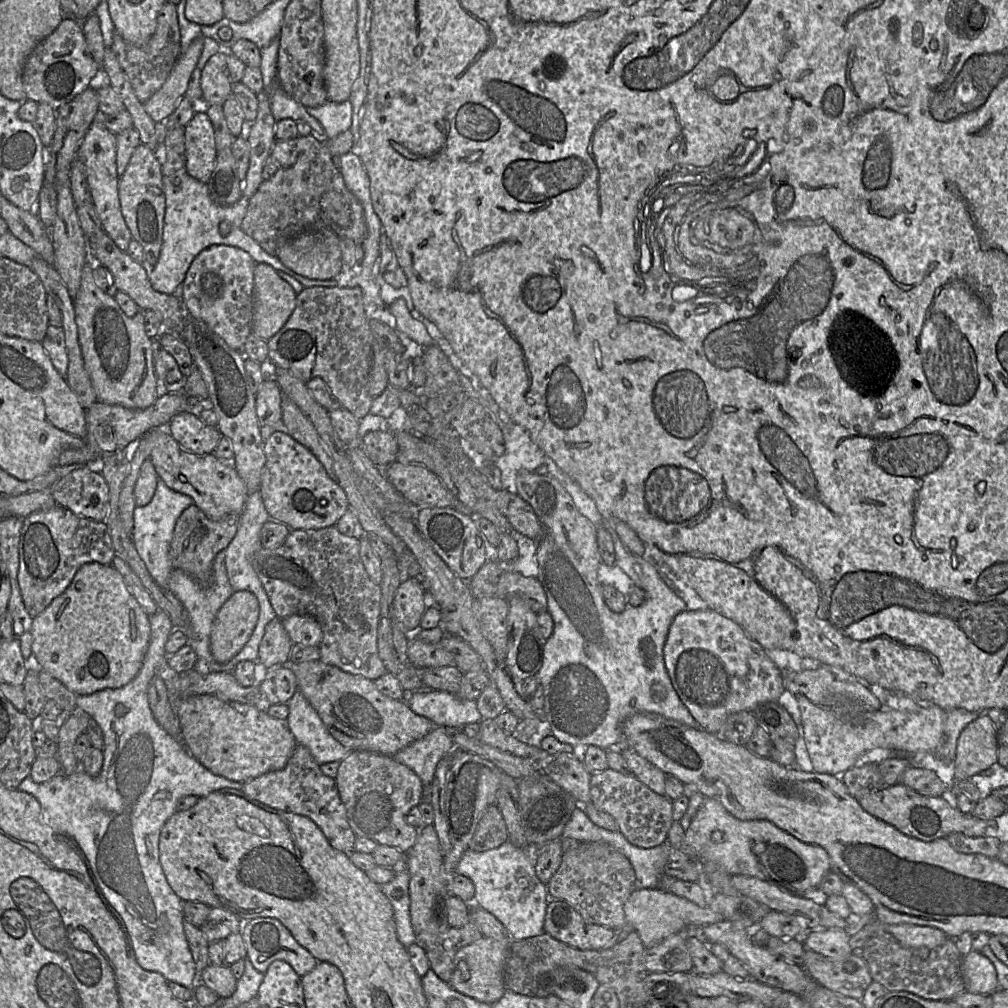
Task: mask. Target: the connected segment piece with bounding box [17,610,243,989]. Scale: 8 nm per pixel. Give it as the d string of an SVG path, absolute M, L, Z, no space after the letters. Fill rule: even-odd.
M163 610L149 615L149 621L150 641L138 674L123 687L77 696L77 708L89 714L103 733L103 766L99 775L92 777L81 769L71 775L59 773L43 783L36 783L28 776L17 789L37 799L53 829L76 840L104 897L122 917L140 967L160 973L168 982L193 989L195 963L184 933L183 901L170 887L163 872L159 858L160 833L167 820L177 811L180 798L188 795L201 798L223 788L242 790L243 783L213 774L188 752L180 740L170 736L155 720L149 706L148 686L153 676L166 665L165 644L173 626Z

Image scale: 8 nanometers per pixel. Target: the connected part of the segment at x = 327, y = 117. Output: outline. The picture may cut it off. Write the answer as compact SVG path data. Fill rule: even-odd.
M326 101L319 107L307 107L307 112L322 125L329 139L347 131L352 123L352 105L344 102Z

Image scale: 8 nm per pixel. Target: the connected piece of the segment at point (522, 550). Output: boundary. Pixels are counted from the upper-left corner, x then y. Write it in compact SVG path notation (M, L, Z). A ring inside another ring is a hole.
M510 530L510 533L517 542L518 555L513 560L500 562L501 569L506 572L519 573L525 577L537 577L536 540L513 530Z

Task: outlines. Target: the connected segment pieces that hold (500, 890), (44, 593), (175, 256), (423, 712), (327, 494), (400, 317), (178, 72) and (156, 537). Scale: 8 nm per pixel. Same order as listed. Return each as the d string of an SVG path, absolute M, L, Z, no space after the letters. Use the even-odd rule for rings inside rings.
M508 840L497 848L483 852L467 849L457 863L455 873L468 877L474 885L475 893L470 905L481 907L491 913L505 927L510 939L521 940L545 932L543 929L544 919L550 898L547 885L542 883L535 873L534 858L530 849L516 847Z
M60 505L35 511L23 519L19 542L17 580L26 610L32 617L37 616L69 586L75 573L83 564L98 562L111 565L115 555L116 552L105 522L78 516Z
M182 169L175 173L176 177L170 179L168 176L163 176L163 187L166 198L166 210L163 226L163 239L158 261L154 265L154 268L149 272L148 278L152 288L160 293L164 294L176 294L185 278L186 271L188 270L191 262L197 254L211 245L228 245L238 247L246 251L256 263L267 263L277 271L283 271L284 273L292 276L299 281L305 288L314 286L323 287L340 287L339 278L333 278L329 280L313 280L299 275L283 265L276 256L269 255L252 237L247 235L241 229L241 223L247 211L248 198L242 197L232 205L219 206L215 204L208 192L207 183L203 183L193 177L191 177L186 169ZM222 221L228 221L231 224L231 230L222 235L219 231L219 225Z
M422 688L411 694L405 693L403 701L414 713L447 729L462 729L467 724L482 720L475 700L462 700L446 691Z
M276 429L264 441L265 465L259 492L270 518L286 524L290 529L320 529L334 524L350 507L345 491L326 472L316 456L287 432Z
M404 299L395 300L388 308L396 319L396 331L423 347L438 346L437 342L427 332L425 325L411 316Z
M195 38L178 57L164 84L145 102L146 113L156 123L164 122L185 97L192 72L203 50L203 38Z
M159 479L151 501L145 506L136 506L134 509L134 526L131 539L150 575L162 587L167 587L168 579L174 569L170 554L170 543L176 521L181 513L192 504L195 502L189 495L170 489L164 481Z

